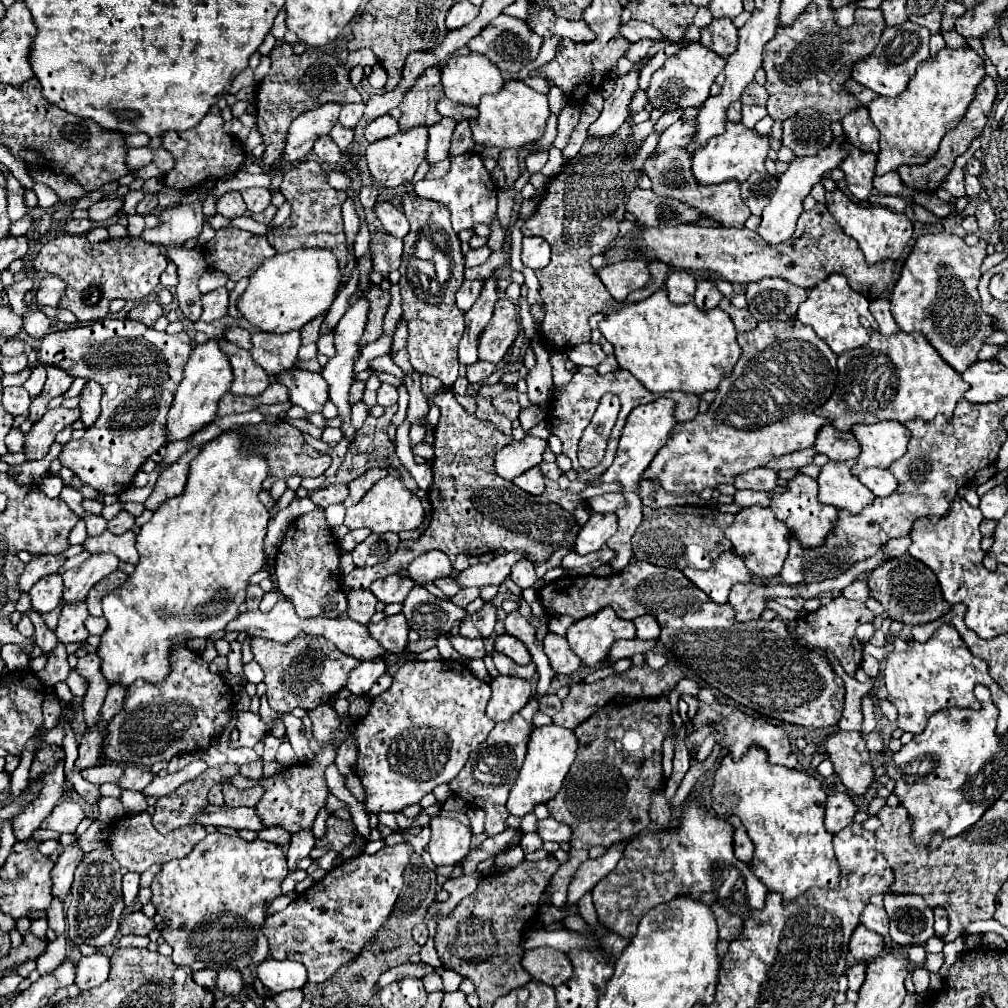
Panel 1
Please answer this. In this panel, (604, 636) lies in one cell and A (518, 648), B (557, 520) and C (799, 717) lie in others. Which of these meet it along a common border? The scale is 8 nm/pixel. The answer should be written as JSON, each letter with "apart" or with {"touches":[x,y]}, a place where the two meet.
{"A":"apart","B":"apart","C":{"touches":[602,609]}}

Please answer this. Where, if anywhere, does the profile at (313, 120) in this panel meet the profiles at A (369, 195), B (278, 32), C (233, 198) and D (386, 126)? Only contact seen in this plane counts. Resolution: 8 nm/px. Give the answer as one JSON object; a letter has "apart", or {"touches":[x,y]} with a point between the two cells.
{"A":"apart","B":"apart","C":"apart","D":"apart"}

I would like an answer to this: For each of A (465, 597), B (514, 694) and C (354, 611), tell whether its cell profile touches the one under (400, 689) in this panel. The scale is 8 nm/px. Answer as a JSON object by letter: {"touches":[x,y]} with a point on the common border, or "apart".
{"A":"apart","B":{"touches":[487,704]},"C":"apart"}

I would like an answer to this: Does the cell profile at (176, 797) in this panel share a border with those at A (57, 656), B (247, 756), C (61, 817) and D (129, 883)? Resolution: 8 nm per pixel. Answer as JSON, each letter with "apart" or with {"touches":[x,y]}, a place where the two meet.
{"A":"apart","B":{"touches":[234,764]},"C":"apart","D":"apart"}

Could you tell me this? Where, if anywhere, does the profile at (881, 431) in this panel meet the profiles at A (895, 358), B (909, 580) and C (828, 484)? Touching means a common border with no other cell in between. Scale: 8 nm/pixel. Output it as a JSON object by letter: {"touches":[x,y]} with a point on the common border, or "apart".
{"A":{"touches":[876,422]},"B":"apart","C":{"touches":[851,470]}}

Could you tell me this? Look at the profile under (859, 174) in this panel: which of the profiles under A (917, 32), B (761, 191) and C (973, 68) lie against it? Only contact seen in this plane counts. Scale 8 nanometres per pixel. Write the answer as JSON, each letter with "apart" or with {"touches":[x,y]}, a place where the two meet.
{"A":"apart","B":"apart","C":{"touches":[875,165]}}

